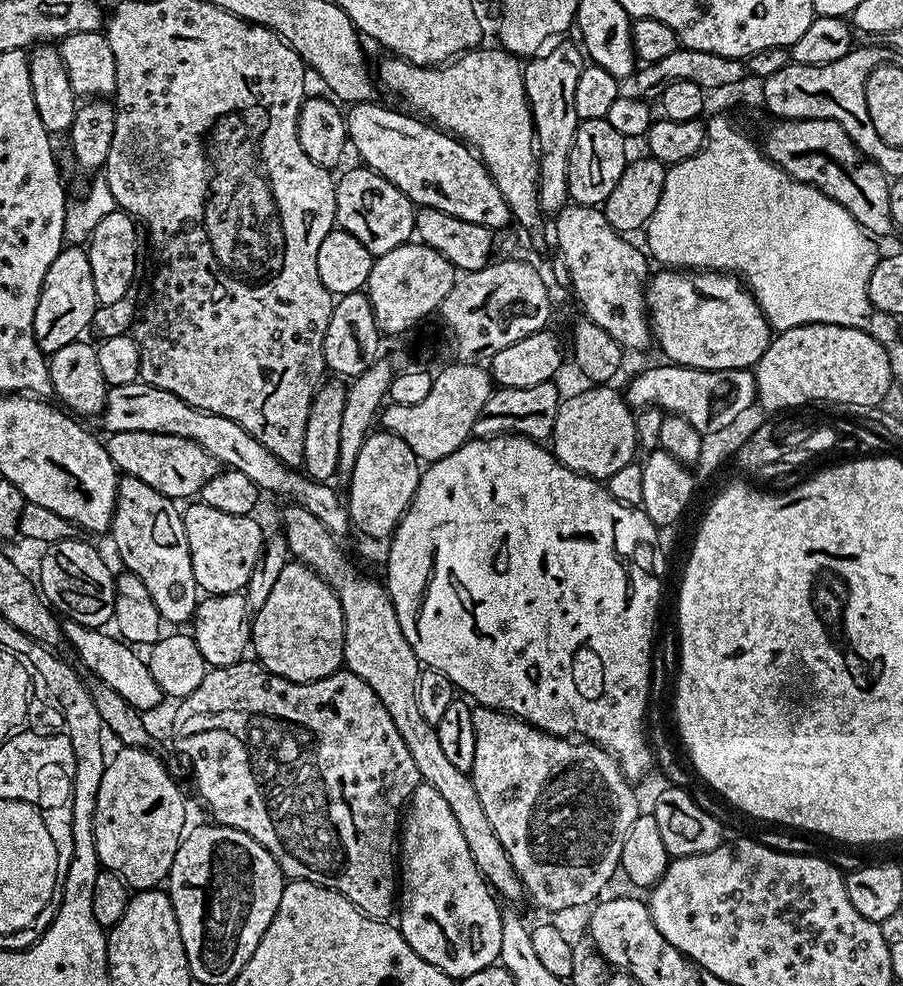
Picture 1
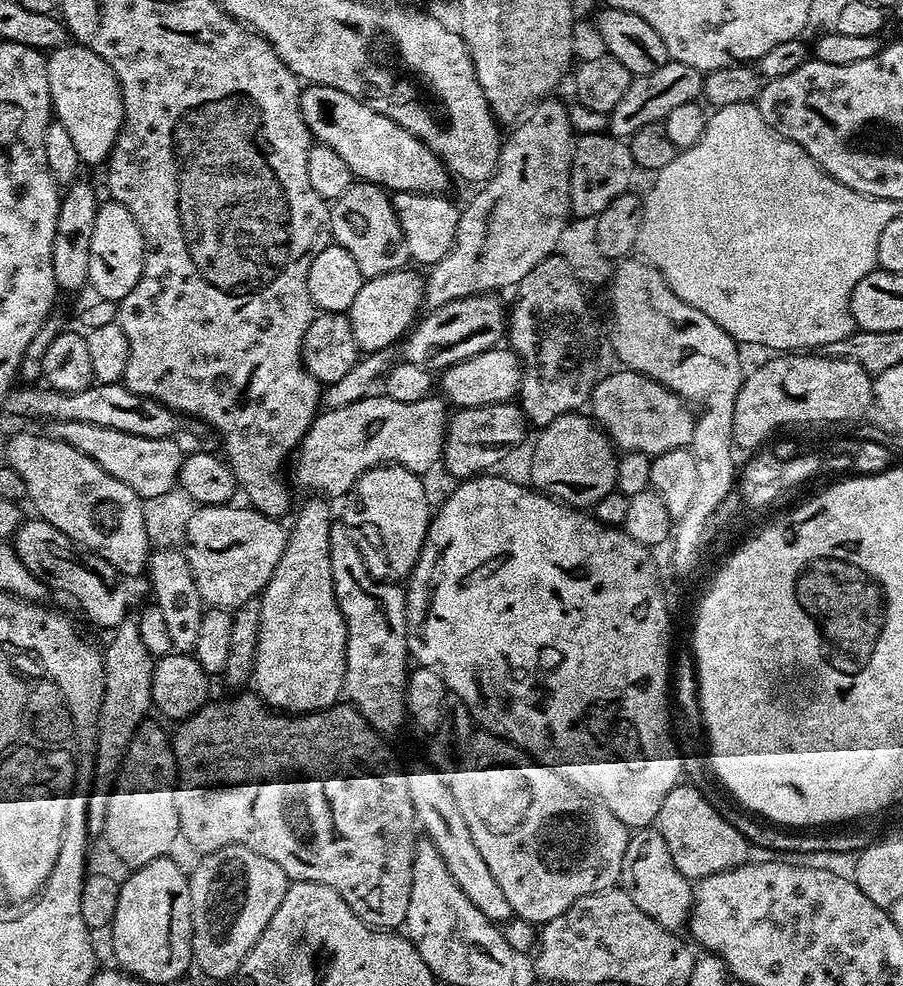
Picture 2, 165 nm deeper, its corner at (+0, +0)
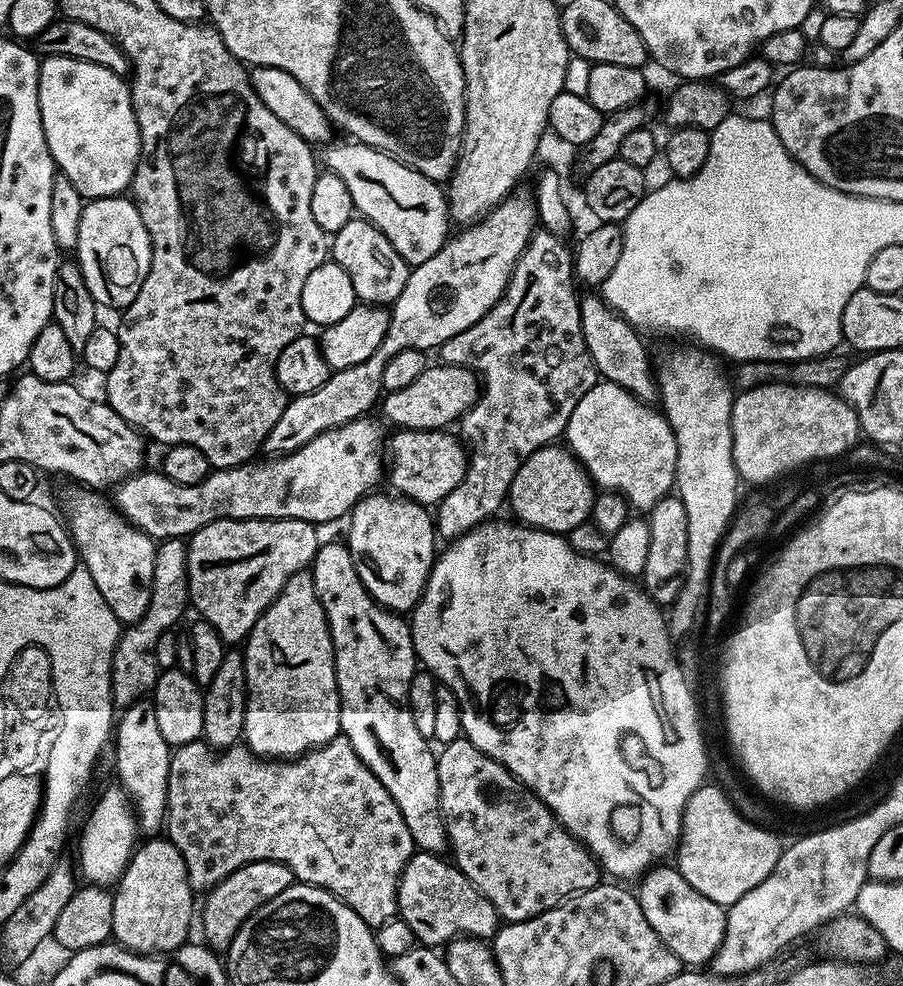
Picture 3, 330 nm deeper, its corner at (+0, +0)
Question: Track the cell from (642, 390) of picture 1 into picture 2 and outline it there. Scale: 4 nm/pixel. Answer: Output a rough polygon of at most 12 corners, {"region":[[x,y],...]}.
{"region":[[637,372],[601,375],[591,419],[648,457],[689,447],[693,409]]}

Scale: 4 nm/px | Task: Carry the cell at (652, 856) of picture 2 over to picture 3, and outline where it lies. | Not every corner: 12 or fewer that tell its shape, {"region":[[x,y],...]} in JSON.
{"region":[[675,867],[649,868],[646,922],[684,966],[722,946],[725,909]]}

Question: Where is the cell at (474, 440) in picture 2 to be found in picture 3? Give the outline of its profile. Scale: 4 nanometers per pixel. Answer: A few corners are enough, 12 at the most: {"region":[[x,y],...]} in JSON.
{"region":[[451,431],[390,436],[391,491],[439,505],[468,469]]}

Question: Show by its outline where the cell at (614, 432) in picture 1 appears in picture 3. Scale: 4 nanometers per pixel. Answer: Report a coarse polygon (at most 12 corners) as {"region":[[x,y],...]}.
{"region":[[556,442],[522,462],[508,491],[519,523],[567,534],[598,492]]}

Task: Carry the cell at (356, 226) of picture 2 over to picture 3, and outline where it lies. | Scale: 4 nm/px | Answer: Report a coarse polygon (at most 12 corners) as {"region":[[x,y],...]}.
{"region":[[370,221],[330,240],[361,304],[390,306],[410,265]]}

